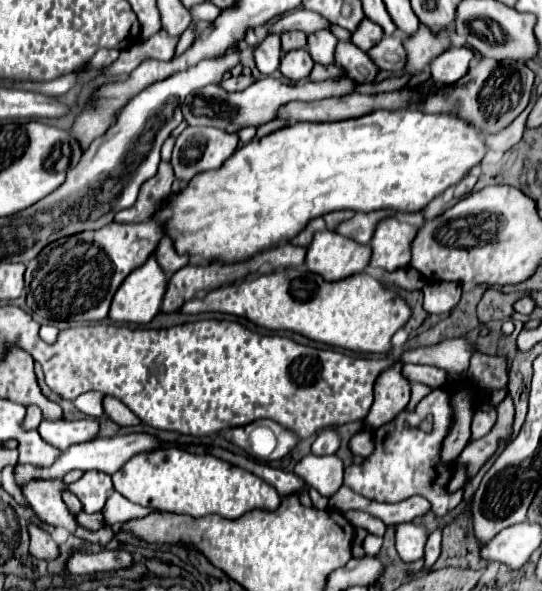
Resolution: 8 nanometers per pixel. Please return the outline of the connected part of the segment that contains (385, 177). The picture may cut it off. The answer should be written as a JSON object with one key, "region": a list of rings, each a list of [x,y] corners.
{"region":[[[400,108],[400,110],[374,110],[366,116],[360,118],[350,118],[350,120],[340,120],[340,122],[296,122],[294,126],[284,126],[264,138],[260,138],[258,142],[252,140],[248,144],[244,144],[242,148],[238,148],[234,152],[234,156],[230,156],[230,160],[226,160],[226,164],[222,164],[222,168],[218,170],[210,170],[210,172],[202,172],[198,174],[178,196],[174,196],[166,208],[168,210],[168,220],[166,220],[166,234],[170,238],[174,238],[174,246],[176,252],[180,254],[190,254],[190,256],[200,256],[204,262],[212,262],[212,260],[226,260],[226,262],[238,262],[244,258],[254,256],[256,252],[262,252],[274,244],[280,242],[288,242],[290,238],[294,238],[312,218],[324,216],[328,212],[334,210],[354,210],[354,212],[376,212],[376,210],[396,210],[396,212],[420,212],[424,210],[434,198],[438,198],[440,194],[444,194],[446,188],[456,186],[468,172],[470,168],[474,168],[476,164],[480,164],[484,160],[488,152],[486,146],[486,134],[482,134],[480,128],[474,128],[472,124],[468,124],[466,120],[462,120],[456,114],[426,114],[420,110],[412,110],[412,108]]]}

